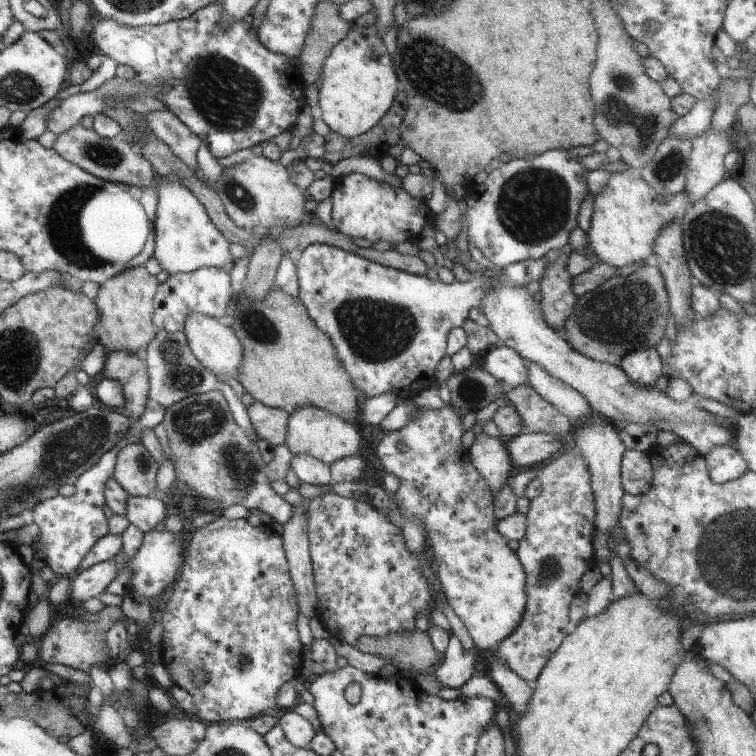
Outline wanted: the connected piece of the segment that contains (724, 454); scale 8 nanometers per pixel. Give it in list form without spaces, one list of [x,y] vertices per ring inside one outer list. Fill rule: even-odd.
[[[718,446],[703,456],[712,482],[726,484],[740,478],[749,468],[744,458],[732,446]]]

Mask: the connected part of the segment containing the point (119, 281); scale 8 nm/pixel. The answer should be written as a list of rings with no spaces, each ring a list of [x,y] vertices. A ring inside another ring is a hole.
[[[144,265],[126,269],[99,285],[98,296],[94,300],[99,316],[93,334],[107,352],[137,354],[138,350],[146,348],[148,342],[153,340],[157,333],[152,320],[153,298],[158,285],[156,276],[150,274]]]

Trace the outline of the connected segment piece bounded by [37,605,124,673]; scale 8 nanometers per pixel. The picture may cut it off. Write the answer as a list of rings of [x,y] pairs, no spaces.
[[[106,605],[106,608],[100,610],[97,615],[98,619],[90,622],[90,624],[63,620],[49,626],[44,637],[37,641],[40,658],[46,663],[64,664],[64,666],[69,666],[70,668],[74,668],[74,670],[82,670],[82,672],[87,673],[94,666],[98,666],[98,668],[102,666],[109,671],[116,662],[112,657],[108,656],[109,648],[105,640],[106,632],[114,625],[114,621],[122,618],[124,614],[121,607]]]

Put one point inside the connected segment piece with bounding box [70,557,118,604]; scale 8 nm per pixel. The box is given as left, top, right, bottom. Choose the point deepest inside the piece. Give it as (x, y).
(90, 583)

